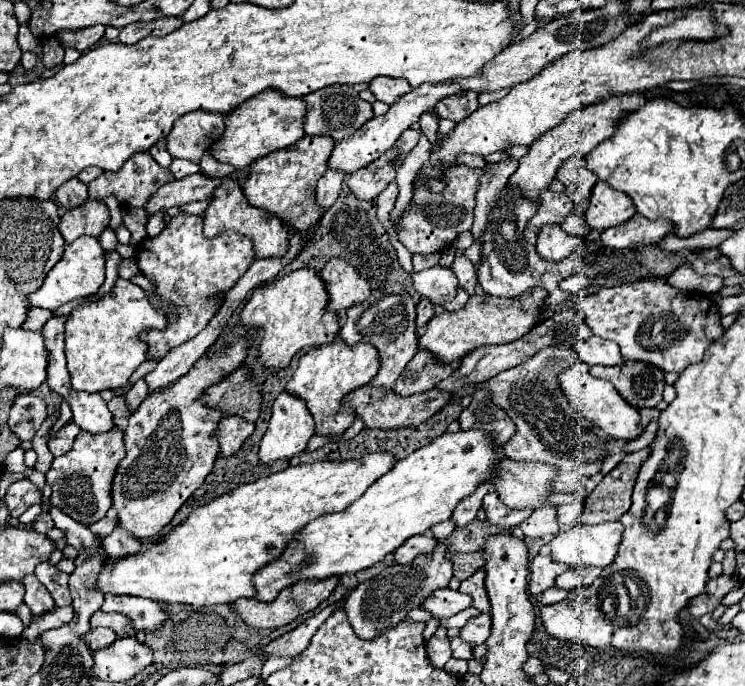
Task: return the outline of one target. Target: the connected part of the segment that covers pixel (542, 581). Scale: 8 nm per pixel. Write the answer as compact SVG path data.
M535 556L531 566L529 566L529 592L533 596L541 596L541 592L545 592L547 588L553 586L555 578L565 572L569 566L567 564L559 564L553 562L547 556Z

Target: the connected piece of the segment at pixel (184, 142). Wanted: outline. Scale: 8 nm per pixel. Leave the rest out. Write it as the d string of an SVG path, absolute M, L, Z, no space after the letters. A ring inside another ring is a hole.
M189 112L181 116L167 136L167 150L173 158L185 158L199 164L203 152L223 134L225 122L215 112Z

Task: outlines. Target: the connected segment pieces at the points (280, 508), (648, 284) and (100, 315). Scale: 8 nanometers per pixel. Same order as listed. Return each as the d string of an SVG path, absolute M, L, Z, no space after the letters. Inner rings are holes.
M371 452L357 460L323 460L313 464L297 464L267 478L259 478L251 484L237 486L235 490L193 510L189 518L175 526L159 544L117 562L109 560L99 574L97 586L101 592L143 596L167 604L183 602L193 604L195 608L211 604L233 604L237 598L253 598L255 584L251 584L251 580L255 572L265 568L271 560L277 560L287 550L293 534L299 534L311 520L317 520L319 516L345 510L375 480L387 474L395 462L397 458L391 452Z
M651 276L601 288L597 294L580 299L574 308L585 314L593 334L619 344L623 360L647 362L665 372L683 372L687 366L703 360L709 344L725 332L717 304L707 304L707 300L711 298L705 298L705 294L683 292L665 284L659 276Z
M123 278L101 300L75 308L65 322L65 356L73 388L89 394L129 388L131 374L147 358L147 344L139 340L147 328L167 328L167 316L149 304L145 290Z

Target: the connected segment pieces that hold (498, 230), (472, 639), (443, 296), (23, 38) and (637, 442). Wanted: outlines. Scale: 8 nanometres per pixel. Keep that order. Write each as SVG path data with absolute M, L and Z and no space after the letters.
M509 186L501 192L499 204L489 214L489 222L487 222L487 228L483 232L483 264L479 268L479 284L487 294L507 296L507 298L519 298L521 294L525 294L527 290L537 288L537 286L545 288L549 294L543 300L543 308L549 310L567 298L567 294L561 292L557 286L559 280L563 280L565 276L577 274L579 266L583 262L581 262L577 252L573 252L569 258L561 260L559 264L545 262L535 252L533 244L525 244L523 230L527 226L527 220L535 214L535 210L537 210L535 202L521 198L521 194L513 192Z
M481 612L479 616L467 620L467 624L461 628L459 638L467 644L483 644L487 640L491 632L491 624L489 624L489 614Z
M433 266L423 272L413 274L413 288L437 308L445 302L451 302L457 296L457 276L451 268Z
M27 23L20 25L18 32L18 44L23 52L32 51L36 54L42 52L42 46L39 38L33 36Z
M651 422L644 428L643 434L639 438L630 441L625 445L625 451L631 453L647 447L654 440L657 429L658 422Z

